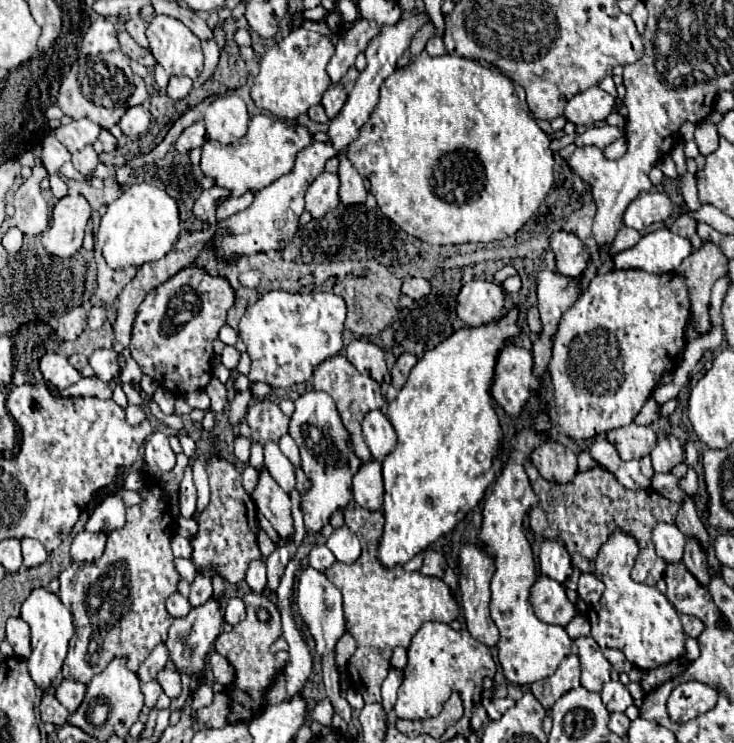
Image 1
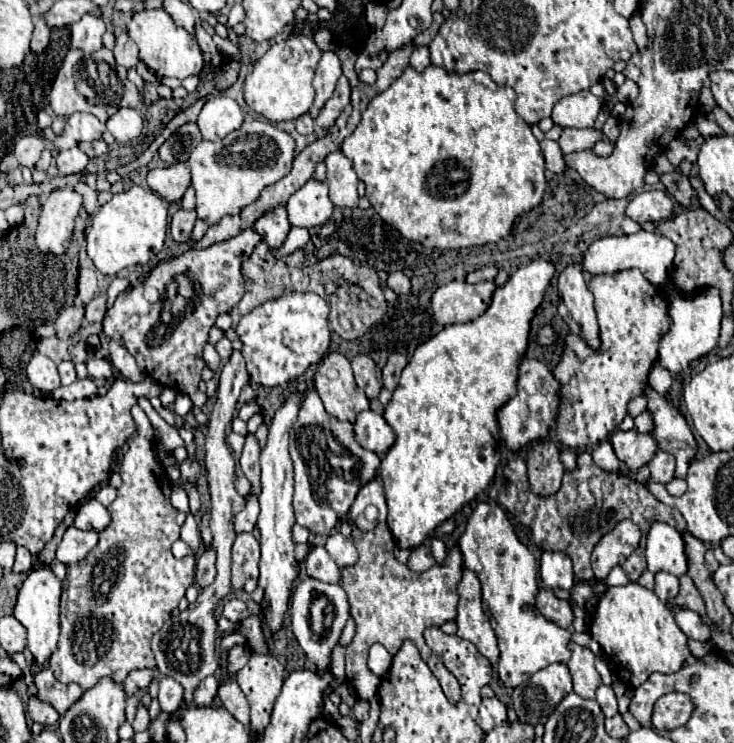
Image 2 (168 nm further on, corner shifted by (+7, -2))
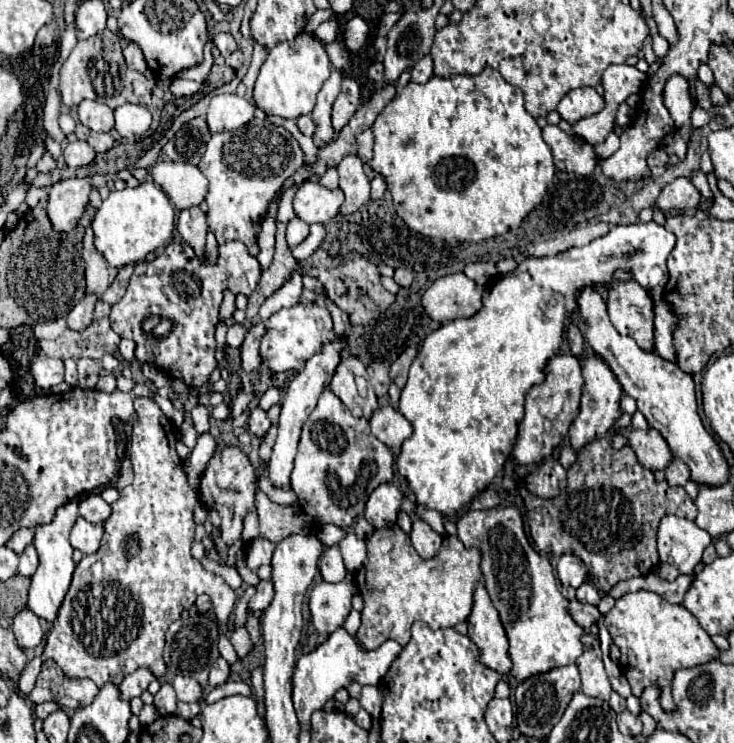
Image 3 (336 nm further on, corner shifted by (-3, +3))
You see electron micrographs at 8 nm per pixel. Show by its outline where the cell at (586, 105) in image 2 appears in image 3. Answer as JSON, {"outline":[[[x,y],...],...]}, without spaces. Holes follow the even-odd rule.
{"outline":[[[576,88],[576,90],[570,90],[558,104],[558,114],[574,124],[582,118],[588,118],[588,116],[594,116],[602,110],[604,106],[604,100],[602,96],[594,90],[594,88]]]}

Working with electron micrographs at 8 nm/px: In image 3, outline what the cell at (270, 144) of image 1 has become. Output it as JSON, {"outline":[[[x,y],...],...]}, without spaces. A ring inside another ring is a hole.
{"outline":[[[252,118],[248,124],[232,132],[214,134],[206,144],[206,152],[198,168],[208,178],[208,226],[216,234],[218,242],[240,240],[250,246],[250,254],[258,254],[258,218],[268,210],[270,200],[282,188],[282,184],[302,164],[304,154],[300,144],[290,132],[286,132],[282,126],[274,126],[268,120]]]}

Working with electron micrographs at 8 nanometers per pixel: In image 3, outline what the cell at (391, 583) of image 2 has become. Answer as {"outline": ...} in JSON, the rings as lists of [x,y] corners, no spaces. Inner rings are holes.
{"outline":[[[398,524],[374,530],[366,544],[368,562],[356,574],[356,586],[364,598],[362,624],[356,638],[364,650],[376,650],[388,638],[402,646],[408,644],[410,626],[416,620],[438,630],[456,626],[458,614],[470,614],[474,584],[482,576],[478,550],[466,548],[456,536],[448,536],[448,544],[442,546],[438,558],[422,560]]]}

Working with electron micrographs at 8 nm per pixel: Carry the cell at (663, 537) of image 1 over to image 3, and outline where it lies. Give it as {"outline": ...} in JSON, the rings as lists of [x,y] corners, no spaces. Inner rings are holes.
{"outline":[[[664,516],[658,526],[658,554],[662,564],[676,566],[682,574],[694,574],[704,548],[712,542],[706,530],[678,516]]]}

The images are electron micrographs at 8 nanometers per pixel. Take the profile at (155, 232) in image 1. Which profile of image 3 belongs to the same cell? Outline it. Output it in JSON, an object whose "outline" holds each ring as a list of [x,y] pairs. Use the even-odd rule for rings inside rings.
{"outline":[[[144,182],[136,188],[114,190],[102,202],[92,220],[94,230],[94,246],[106,258],[110,266],[122,268],[126,264],[142,262],[150,252],[162,250],[172,240],[174,230],[174,208],[166,196],[166,192],[154,184]]]}

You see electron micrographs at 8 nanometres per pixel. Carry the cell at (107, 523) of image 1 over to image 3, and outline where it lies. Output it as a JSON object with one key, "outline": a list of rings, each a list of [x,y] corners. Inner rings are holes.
{"outline":[[[90,494],[84,500],[80,500],[80,516],[92,524],[106,522],[110,514],[112,514],[112,508],[100,494]]]}

